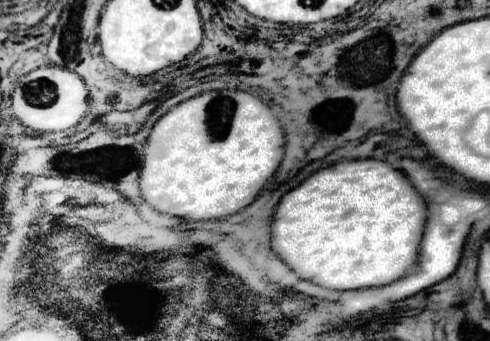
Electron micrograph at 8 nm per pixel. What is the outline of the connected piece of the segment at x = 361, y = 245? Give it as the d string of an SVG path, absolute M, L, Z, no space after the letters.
M355 159L319 169L299 187L289 191L273 215L273 251L301 277L335 291L383 287L407 275L417 265L419 243L427 219L427 203L409 179L387 161Z

